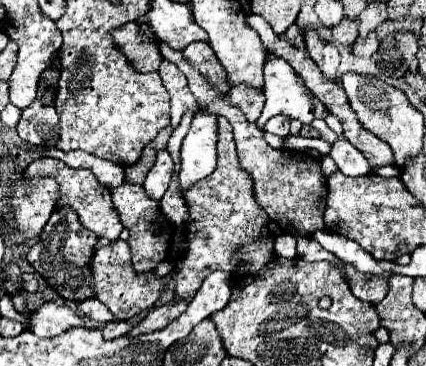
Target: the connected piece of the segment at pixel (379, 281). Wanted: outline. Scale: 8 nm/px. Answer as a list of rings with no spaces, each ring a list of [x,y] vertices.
[[[342,263],[346,277],[348,277],[348,285],[352,289],[352,293],[362,299],[362,301],[370,301],[370,303],[380,303],[386,293],[388,293],[388,279],[390,275],[394,275],[392,271],[384,271],[380,275],[372,275],[372,273],[362,273],[358,271],[354,265],[350,263]]]

